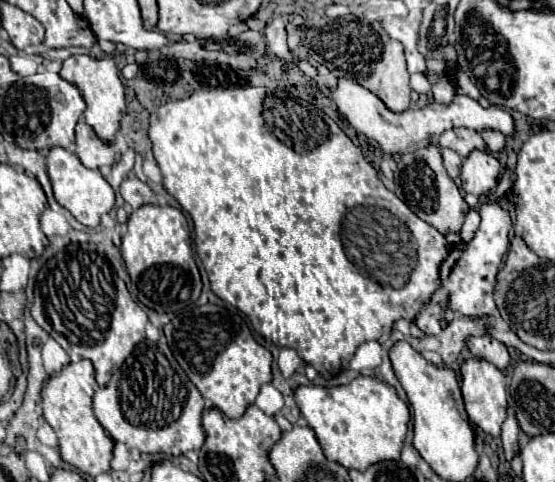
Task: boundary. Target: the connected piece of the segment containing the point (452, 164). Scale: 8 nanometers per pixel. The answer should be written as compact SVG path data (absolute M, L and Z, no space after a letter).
M441 148L441 156L443 156L443 164L447 168L447 174L451 178L457 178L461 174L461 156L449 148Z

